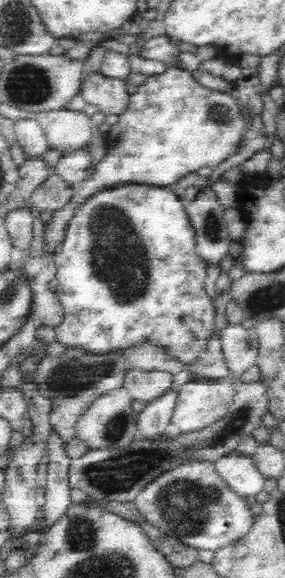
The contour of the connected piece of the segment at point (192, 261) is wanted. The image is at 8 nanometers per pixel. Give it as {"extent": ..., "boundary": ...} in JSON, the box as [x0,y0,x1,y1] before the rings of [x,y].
{"extent":[52,185,216,363],"boundary":[[[125,185],[125,187],[99,193],[77,211],[76,216],[73,217],[69,227],[67,227],[63,245],[53,255],[57,267],[56,279],[59,282],[59,285],[55,287],[55,292],[64,310],[61,323],[52,327],[55,332],[55,342],[61,343],[66,348],[84,349],[87,355],[99,355],[131,347],[139,341],[147,340],[170,347],[171,352],[175,352],[183,363],[193,362],[200,358],[199,353],[207,346],[207,342],[214,331],[216,310],[213,299],[206,294],[204,288],[207,266],[201,262],[201,259],[195,253],[193,226],[187,216],[185,204],[179,197],[179,193],[173,190],[149,187],[148,185]]]}

